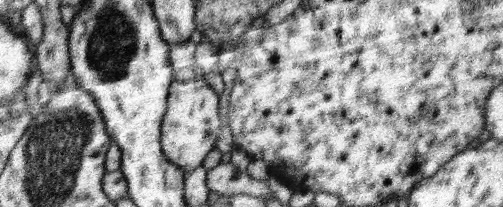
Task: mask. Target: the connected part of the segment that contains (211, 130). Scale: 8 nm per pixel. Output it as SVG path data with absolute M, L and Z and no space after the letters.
M200 75L186 82L174 80L170 86L167 108L160 128L160 143L164 156L187 173L202 165L221 132L222 120L218 115L218 100L219 94L204 83Z

